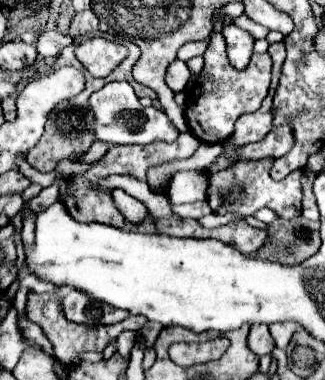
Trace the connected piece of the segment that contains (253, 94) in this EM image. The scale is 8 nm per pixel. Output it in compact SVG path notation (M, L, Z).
M222 32L210 34L210 44L204 52L204 72L196 86L190 88L186 98L186 122L190 132L206 144L220 144L234 132L234 122L246 114L256 112L268 94L272 72L272 58L265 53L254 53L246 70L236 70L226 56L226 42Z

